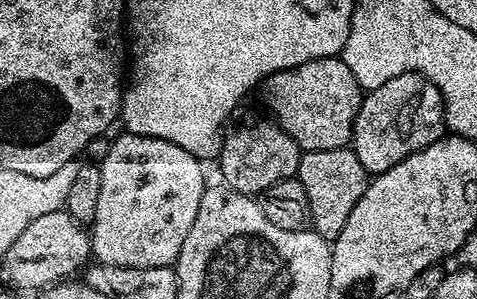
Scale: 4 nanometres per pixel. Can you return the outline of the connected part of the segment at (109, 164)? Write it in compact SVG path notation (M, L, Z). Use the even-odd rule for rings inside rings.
M121 133L99 159L99 205L91 224L91 255L96 262L119 267L173 267L183 245L183 237L199 213L199 201L207 186L202 160L187 149L155 137Z

